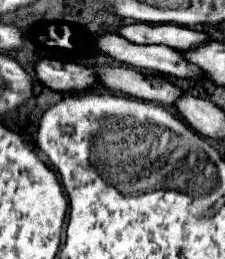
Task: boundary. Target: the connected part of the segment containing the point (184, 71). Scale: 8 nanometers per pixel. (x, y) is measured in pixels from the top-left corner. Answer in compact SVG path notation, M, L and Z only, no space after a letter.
M106 33L96 37L96 47L102 53L136 69L148 69L154 73L172 75L180 79L204 77L204 73L200 73L196 65L188 65L188 61L184 61L182 51L176 51L166 45L136 45L120 35Z

